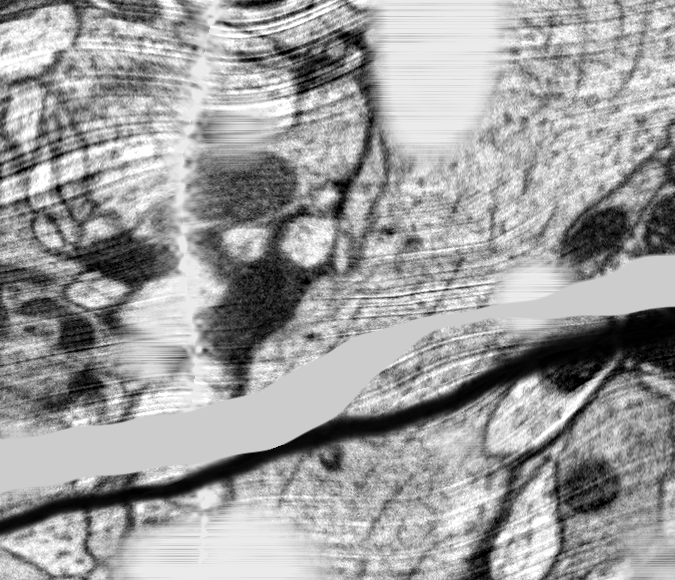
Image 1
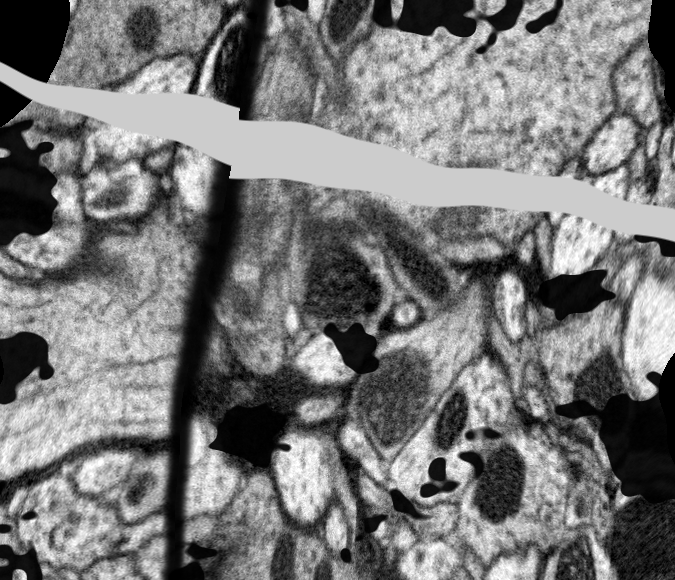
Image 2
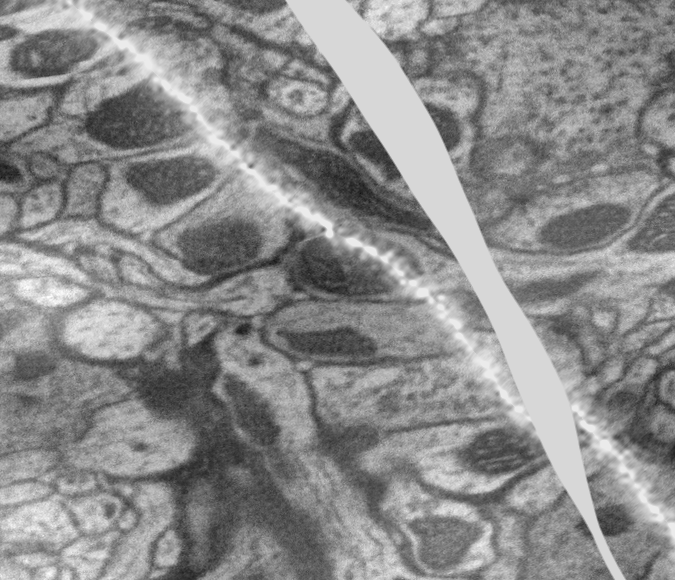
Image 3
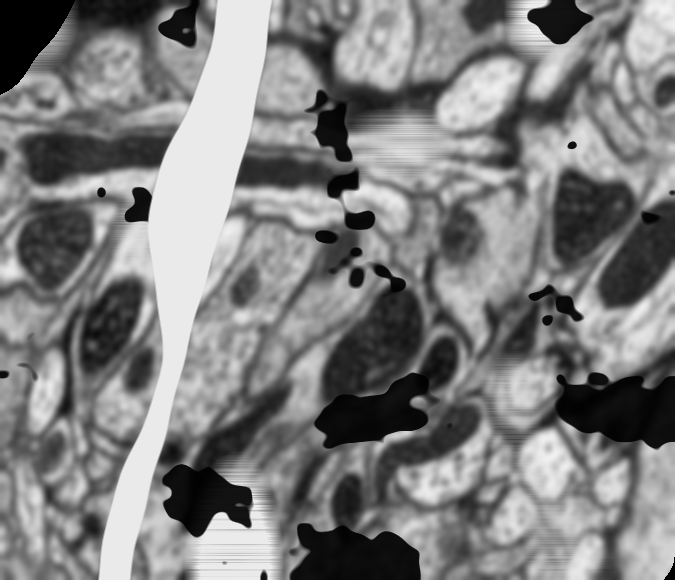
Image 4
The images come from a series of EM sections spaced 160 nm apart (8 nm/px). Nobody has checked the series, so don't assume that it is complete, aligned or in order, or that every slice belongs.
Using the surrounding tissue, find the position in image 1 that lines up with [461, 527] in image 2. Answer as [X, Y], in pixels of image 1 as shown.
[57, 125]

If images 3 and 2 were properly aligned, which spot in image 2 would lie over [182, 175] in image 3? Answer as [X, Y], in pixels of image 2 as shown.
[442, 438]

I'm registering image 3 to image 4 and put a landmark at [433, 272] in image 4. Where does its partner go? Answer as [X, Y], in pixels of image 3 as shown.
[253, 264]

